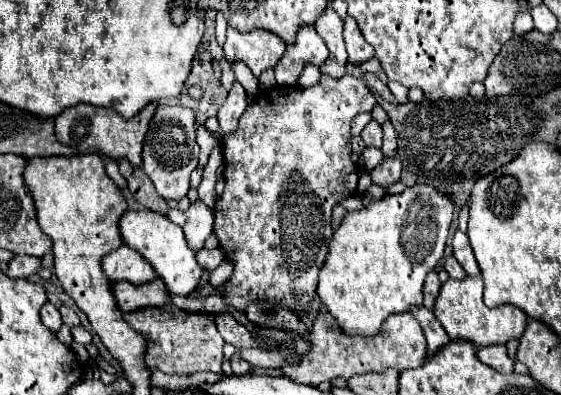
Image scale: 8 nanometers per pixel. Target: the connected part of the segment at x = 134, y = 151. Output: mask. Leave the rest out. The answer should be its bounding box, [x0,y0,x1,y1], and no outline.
[54,103,156,167]

